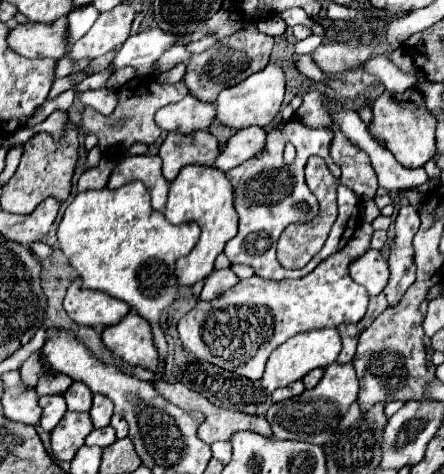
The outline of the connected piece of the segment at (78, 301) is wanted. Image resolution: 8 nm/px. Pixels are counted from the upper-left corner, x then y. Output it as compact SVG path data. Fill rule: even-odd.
M79 278L69 286L63 306L69 318L79 326L113 326L129 314L129 306L125 302L113 300L103 292L81 288Z

